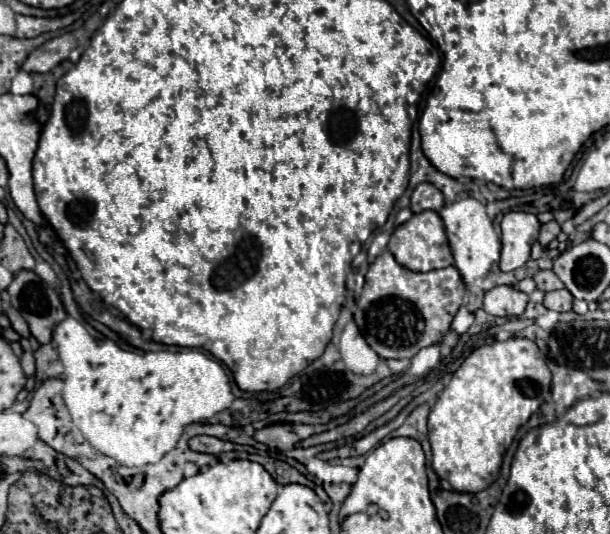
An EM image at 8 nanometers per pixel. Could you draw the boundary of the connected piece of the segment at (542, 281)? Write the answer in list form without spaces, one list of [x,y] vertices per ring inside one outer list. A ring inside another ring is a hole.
[[[538,271],[534,275],[534,281],[536,281],[536,287],[544,293],[554,291],[554,289],[564,289],[564,283],[552,271]]]

